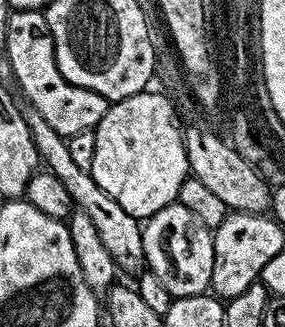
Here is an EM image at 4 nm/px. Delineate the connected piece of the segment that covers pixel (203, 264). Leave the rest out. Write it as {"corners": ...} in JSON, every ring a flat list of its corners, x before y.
{"corners":[[180,202,168,204,144,221,141,237,148,271,154,272,175,298,202,295,211,285,211,270,215,262,213,232,187,206]]}

